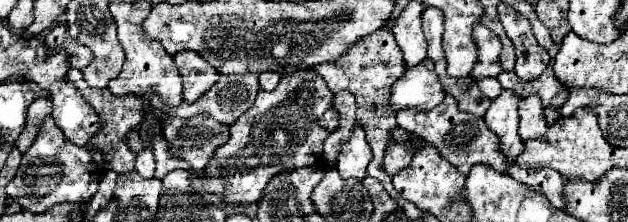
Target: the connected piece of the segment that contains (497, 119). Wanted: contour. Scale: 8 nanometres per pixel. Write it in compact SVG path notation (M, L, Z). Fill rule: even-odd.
M503 90L495 100L491 100L491 106L485 114L487 126L501 138L505 156L515 159L524 150L523 140L517 134L519 116L517 116L517 102L521 98L513 90Z

